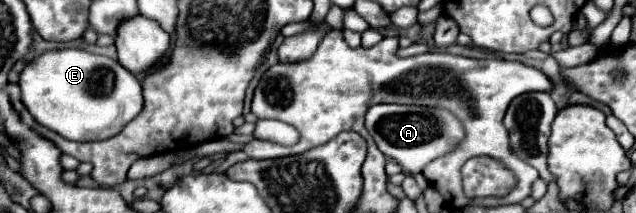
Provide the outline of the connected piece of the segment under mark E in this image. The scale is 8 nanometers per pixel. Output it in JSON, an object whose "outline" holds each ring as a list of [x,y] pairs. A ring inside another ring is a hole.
{"outline":[[[83,49],[47,51],[35,57],[19,77],[29,113],[51,131],[73,141],[99,141],[117,135],[143,109],[141,83],[115,59]]]}

